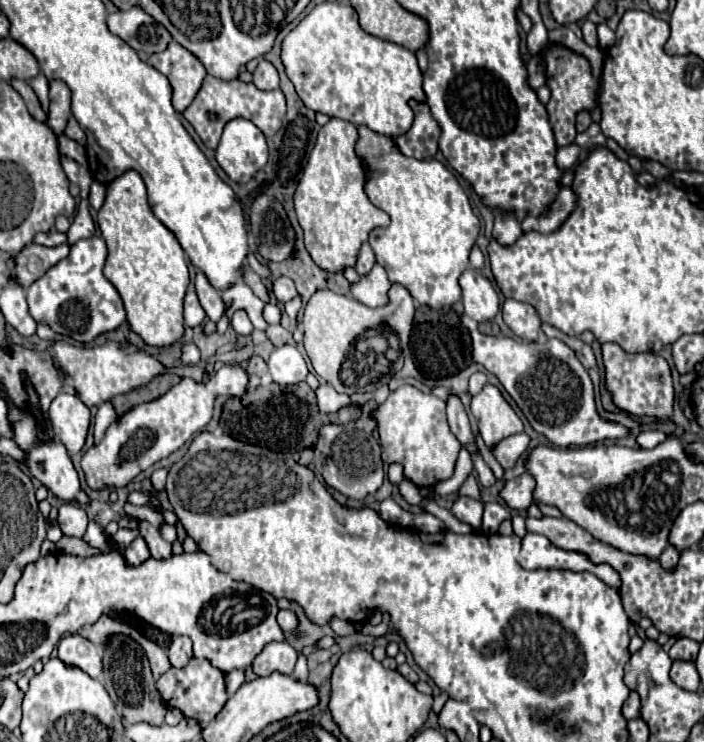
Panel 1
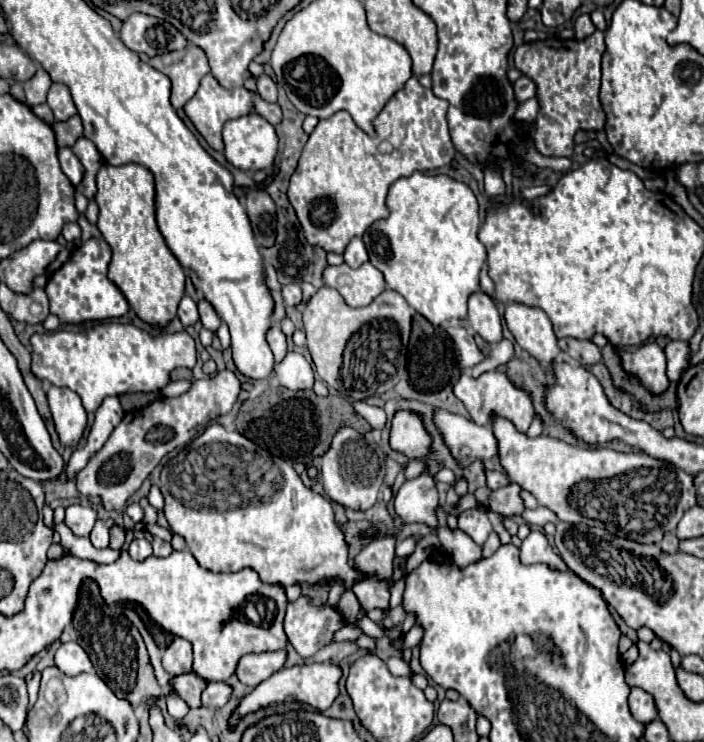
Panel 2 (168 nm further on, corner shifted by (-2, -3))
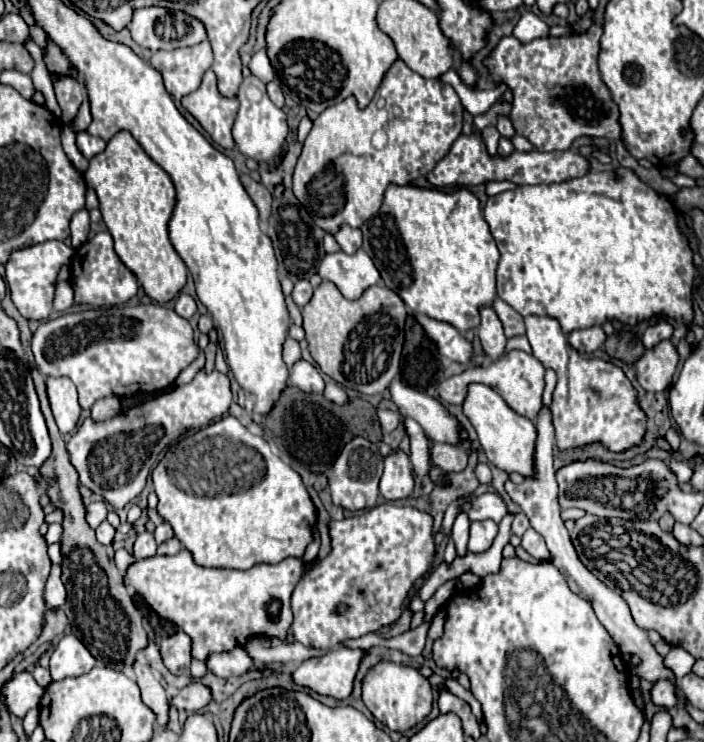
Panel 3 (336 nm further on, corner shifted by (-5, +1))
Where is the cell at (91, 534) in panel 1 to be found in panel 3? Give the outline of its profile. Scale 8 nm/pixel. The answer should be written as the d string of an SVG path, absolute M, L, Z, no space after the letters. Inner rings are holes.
M104 520L98 528L96 528L96 538L100 544L112 544L114 540L114 528L110 526L108 520Z

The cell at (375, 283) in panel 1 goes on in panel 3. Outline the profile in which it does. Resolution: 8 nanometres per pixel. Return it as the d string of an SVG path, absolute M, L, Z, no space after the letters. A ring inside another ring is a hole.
M362 248L356 250L354 254L346 254L346 252L326 254L318 268L318 274L324 280L334 282L348 300L360 298L360 294L366 288L380 282L380 274L376 266Z

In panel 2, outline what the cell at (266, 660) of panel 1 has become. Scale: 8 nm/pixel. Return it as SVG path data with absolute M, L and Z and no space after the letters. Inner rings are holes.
M287 650L279 652L261 652L261 654L247 654L239 660L237 676L247 686L257 686L259 682L267 680L273 672L281 670L287 662Z

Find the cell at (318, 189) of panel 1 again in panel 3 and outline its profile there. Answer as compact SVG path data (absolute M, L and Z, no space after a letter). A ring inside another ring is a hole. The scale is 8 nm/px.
M398 58L388 68L378 92L374 94L374 100L366 108L358 108L354 96L348 96L346 100L326 108L312 122L312 130L302 146L302 154L294 170L294 196L310 212L314 224L330 234L334 234L340 224L360 228L364 220L380 210L384 192L390 184L404 186L420 176L426 176L438 164L438 160L448 154L454 140L462 134L462 114L464 106L450 84L422 78ZM378 130L386 132L386 146L380 150L372 146L372 136Z

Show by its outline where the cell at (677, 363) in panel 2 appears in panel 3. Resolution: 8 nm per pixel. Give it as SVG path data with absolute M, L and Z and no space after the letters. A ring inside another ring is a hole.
M670 340L658 342L636 360L636 378L642 388L662 392L670 386L678 364L678 352Z

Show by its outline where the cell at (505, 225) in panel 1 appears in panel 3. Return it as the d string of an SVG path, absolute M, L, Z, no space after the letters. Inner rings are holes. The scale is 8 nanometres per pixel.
M492 126L492 128L484 128L484 130L482 130L482 136L484 136L484 142L486 142L486 146L488 146L488 152L494 154L496 148L498 148L498 138L500 138L498 130L496 130L494 126Z

